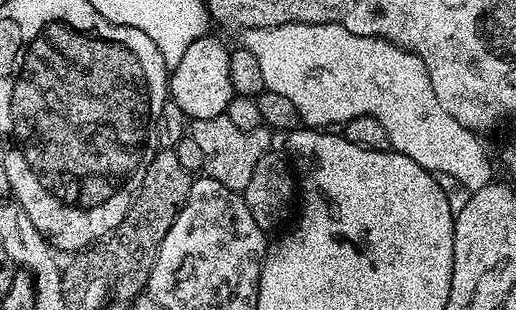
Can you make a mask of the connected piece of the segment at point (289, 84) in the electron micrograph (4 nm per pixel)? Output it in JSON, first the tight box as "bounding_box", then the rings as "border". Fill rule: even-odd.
{"bounding_box":[242,23,492,191],"border":[[[295,23],[272,29],[248,29],[242,34],[242,48],[253,51],[265,78],[265,90],[285,95],[293,102],[299,112],[300,122],[307,127],[331,127],[334,121],[346,123],[354,117],[372,117],[385,127],[389,135],[391,149],[404,153],[413,163],[417,163],[428,173],[435,175],[448,173],[455,181],[460,181],[467,191],[474,191],[492,184],[491,165],[487,153],[478,141],[476,134],[466,129],[433,95],[425,63],[416,53],[402,49],[381,37],[362,37],[353,35],[343,25],[310,25]]]}

